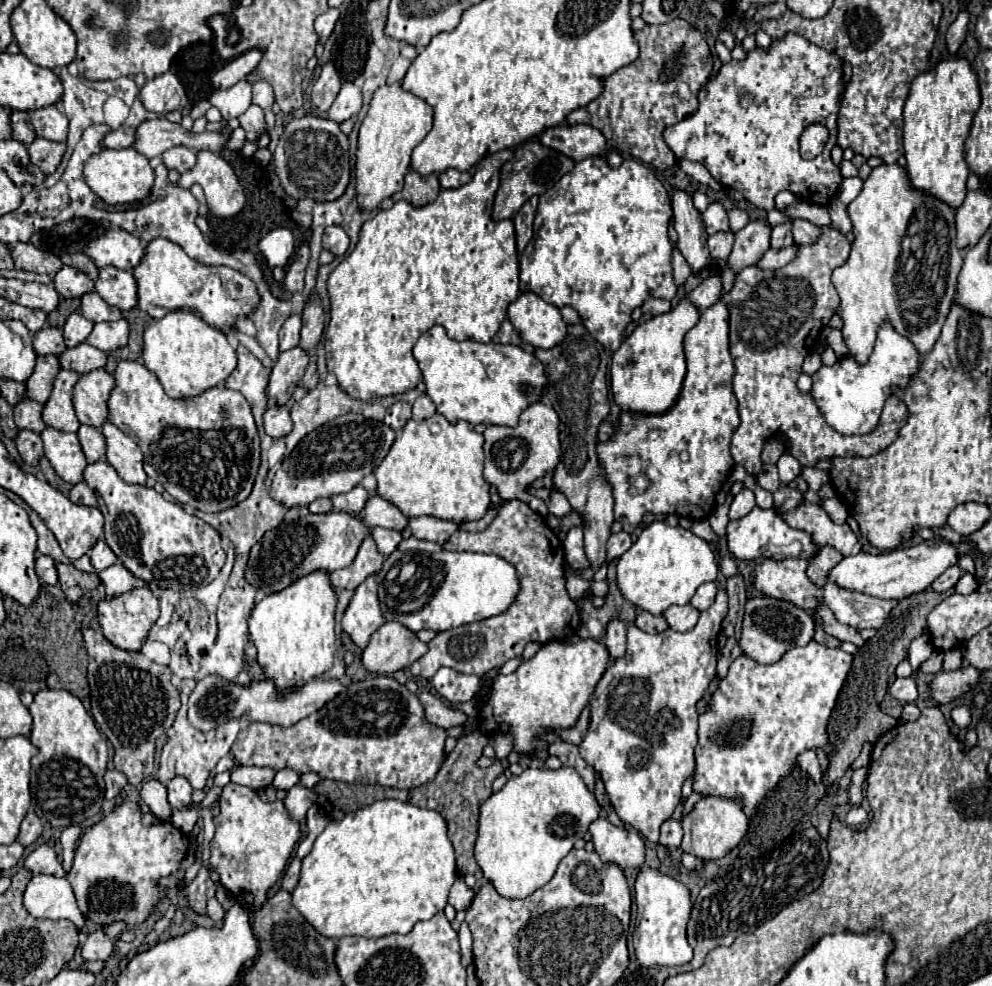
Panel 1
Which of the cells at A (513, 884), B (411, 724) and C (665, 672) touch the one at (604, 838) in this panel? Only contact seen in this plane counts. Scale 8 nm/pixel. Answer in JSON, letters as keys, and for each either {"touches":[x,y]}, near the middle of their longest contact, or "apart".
{"A":{"touches":[592,822]},"B":"apart","C":{"touches":[638,832]}}

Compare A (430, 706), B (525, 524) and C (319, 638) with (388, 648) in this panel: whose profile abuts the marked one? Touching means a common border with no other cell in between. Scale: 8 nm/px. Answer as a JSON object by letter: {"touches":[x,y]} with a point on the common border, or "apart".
{"A":"apart","B":{"touches":[418,658]},"C":"apart"}

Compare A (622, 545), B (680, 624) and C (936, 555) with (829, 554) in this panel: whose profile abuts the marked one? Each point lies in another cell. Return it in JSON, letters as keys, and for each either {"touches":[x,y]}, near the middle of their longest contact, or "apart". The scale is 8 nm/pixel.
{"A":"apart","B":"apart","C":{"touches":[833,566]}}

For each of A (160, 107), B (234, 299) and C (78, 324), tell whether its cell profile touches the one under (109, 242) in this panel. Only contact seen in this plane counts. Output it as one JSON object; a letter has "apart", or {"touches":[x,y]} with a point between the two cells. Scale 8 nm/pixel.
{"A":"apart","B":{"touches":[140,259]},"C":"apart"}

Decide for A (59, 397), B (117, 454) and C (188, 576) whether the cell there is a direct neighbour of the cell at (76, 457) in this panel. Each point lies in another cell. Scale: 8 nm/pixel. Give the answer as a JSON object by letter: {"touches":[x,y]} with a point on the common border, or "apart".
{"A":{"touches":[61,430]},"B":"apart","C":{"touches":[84,471]}}

